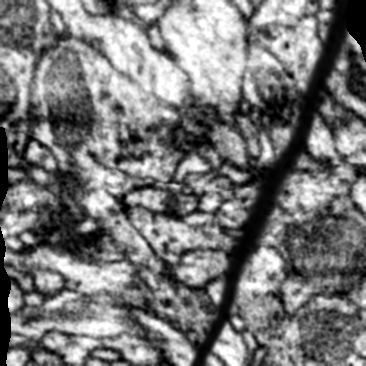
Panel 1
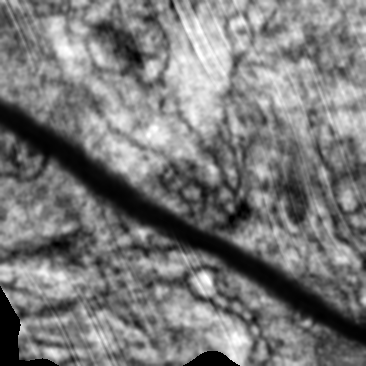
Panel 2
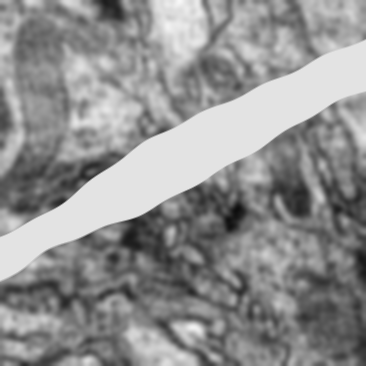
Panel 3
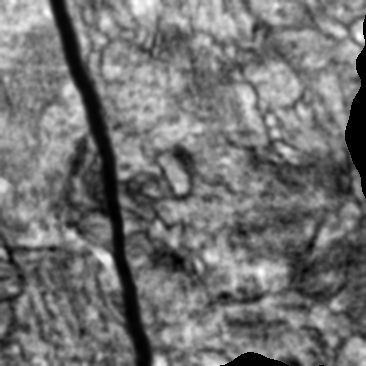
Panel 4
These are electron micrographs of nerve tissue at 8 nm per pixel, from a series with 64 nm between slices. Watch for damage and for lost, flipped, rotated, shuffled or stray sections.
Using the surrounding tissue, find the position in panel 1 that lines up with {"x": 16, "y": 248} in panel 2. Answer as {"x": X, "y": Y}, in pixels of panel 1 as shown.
{"x": 34, "y": 240}

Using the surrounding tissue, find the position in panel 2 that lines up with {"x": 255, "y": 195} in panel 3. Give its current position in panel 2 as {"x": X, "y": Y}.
{"x": 261, "y": 194}

